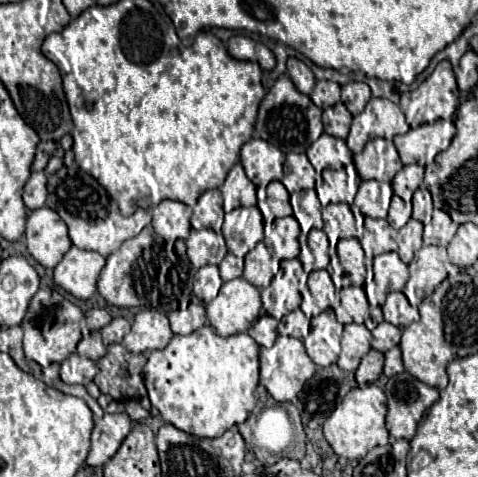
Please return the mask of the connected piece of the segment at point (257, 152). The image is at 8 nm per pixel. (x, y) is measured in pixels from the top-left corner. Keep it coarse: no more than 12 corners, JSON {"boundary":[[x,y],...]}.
{"boundary":[[262,138],[242,146],[242,166],[258,188],[282,180],[284,154]]}

